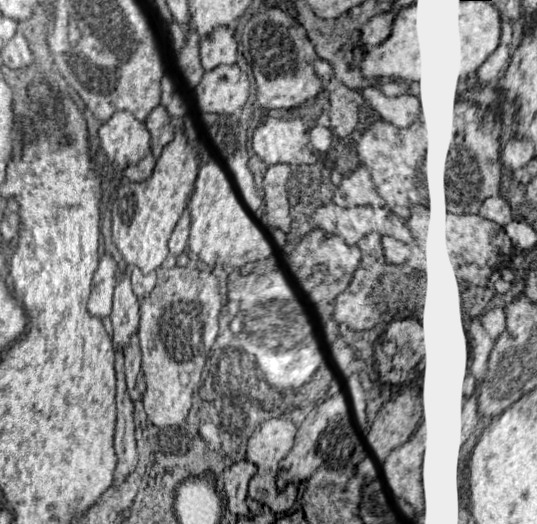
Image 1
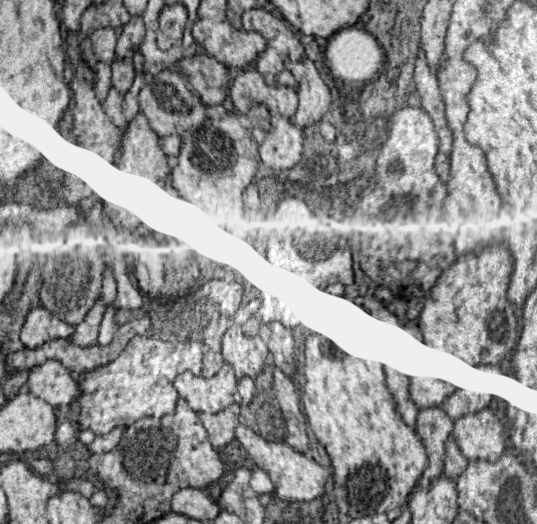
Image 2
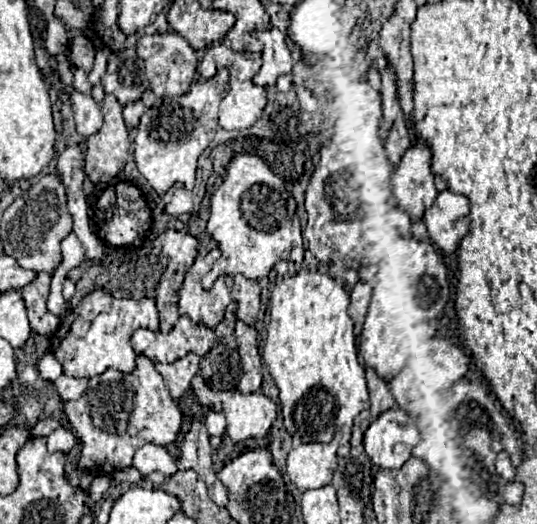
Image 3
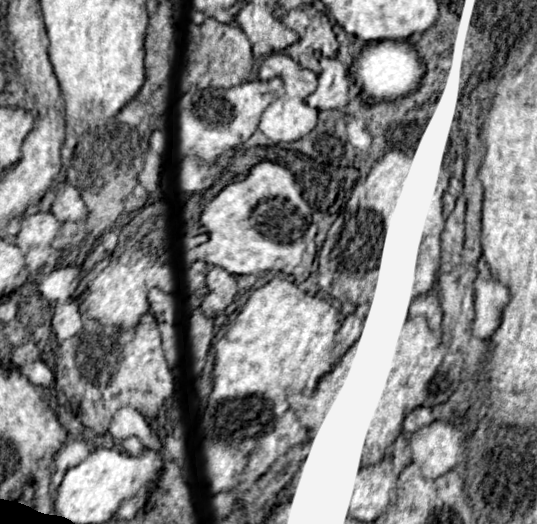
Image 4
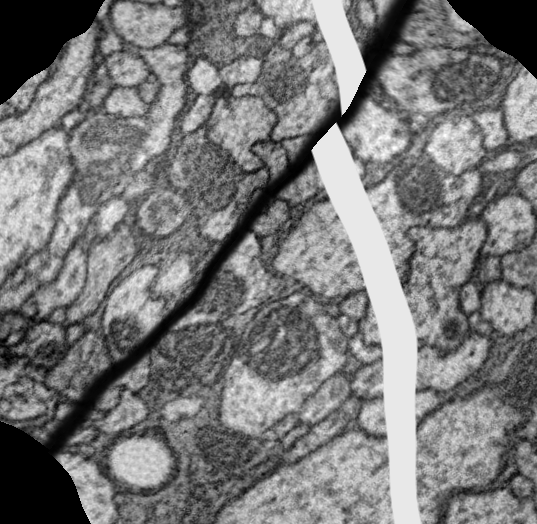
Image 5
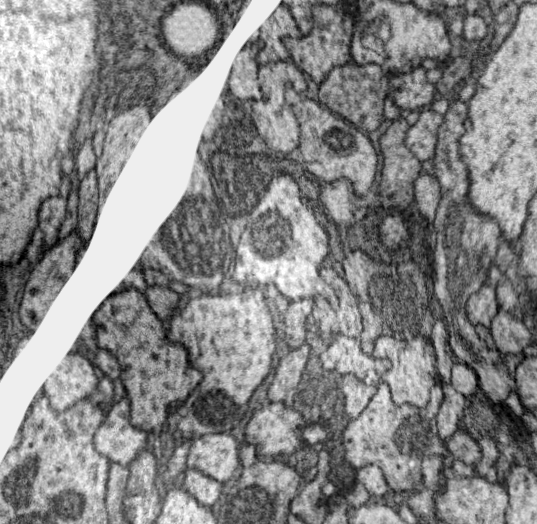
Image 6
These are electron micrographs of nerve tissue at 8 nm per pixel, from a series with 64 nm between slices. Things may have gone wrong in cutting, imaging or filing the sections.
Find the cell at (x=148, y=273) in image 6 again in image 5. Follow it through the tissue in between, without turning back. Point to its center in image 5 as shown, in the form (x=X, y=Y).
(x=348, y=327)

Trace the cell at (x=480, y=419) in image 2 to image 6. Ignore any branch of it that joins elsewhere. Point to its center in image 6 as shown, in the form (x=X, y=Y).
(x=69, y=377)

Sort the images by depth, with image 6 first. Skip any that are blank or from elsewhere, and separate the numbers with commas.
6, 5, 4, 1, 3, 2

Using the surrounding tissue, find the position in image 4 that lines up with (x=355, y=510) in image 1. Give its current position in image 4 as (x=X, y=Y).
(x=204, y=42)

